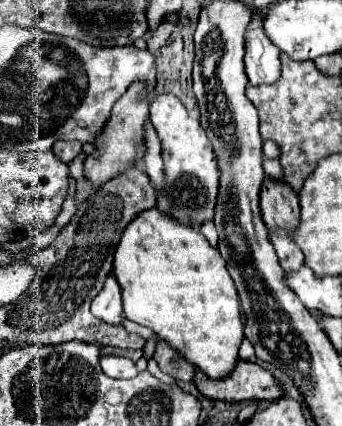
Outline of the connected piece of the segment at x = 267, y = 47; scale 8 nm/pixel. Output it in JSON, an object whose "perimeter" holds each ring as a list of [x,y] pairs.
{"perimeter":[[[262,28],[246,32],[244,68],[252,86],[274,84],[280,78],[280,52],[278,46],[266,36]]]}

